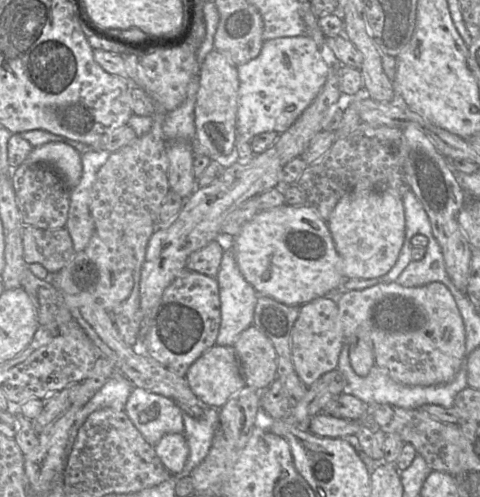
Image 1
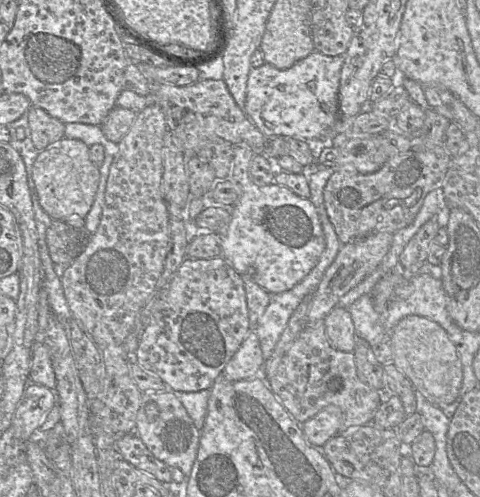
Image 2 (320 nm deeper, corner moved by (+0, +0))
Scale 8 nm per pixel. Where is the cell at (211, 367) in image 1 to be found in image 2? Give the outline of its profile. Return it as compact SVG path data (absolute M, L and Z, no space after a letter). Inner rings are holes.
M251 330L226 364L220 376L232 381L250 379L259 375L264 365L265 359L258 336Z

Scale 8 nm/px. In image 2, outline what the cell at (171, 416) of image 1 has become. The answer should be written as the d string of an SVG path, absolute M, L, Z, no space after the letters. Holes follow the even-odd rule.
M165 389L142 392L136 416L135 433L156 458L170 468L179 468L188 479L197 456L200 431L173 391ZM149 402L155 402L158 405L159 416L157 419L149 420L146 416L145 407Z

